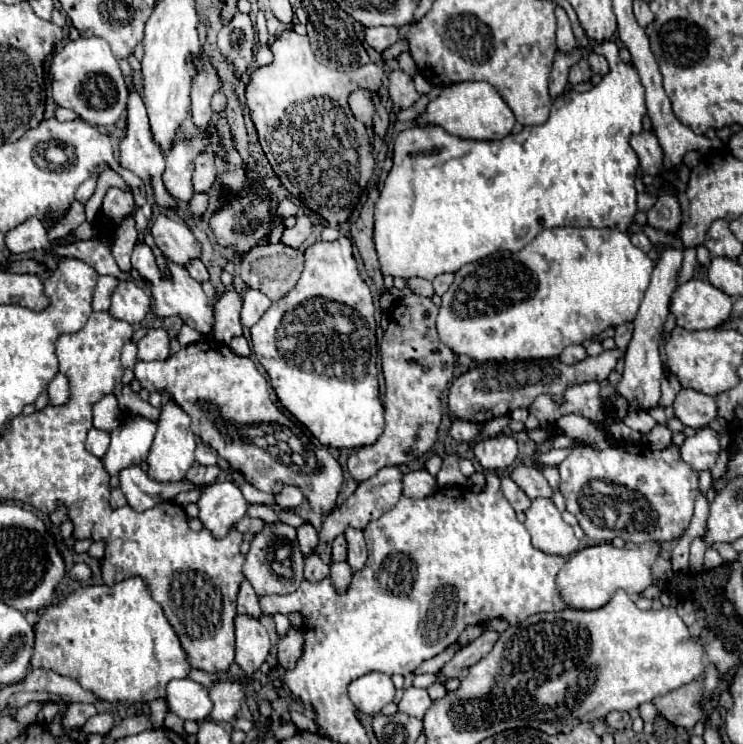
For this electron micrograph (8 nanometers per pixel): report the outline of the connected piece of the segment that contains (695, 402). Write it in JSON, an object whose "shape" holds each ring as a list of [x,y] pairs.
{"shape":[[[681,389],[673,403],[677,419],[687,427],[705,427],[717,419],[717,403],[713,397],[693,389]]]}

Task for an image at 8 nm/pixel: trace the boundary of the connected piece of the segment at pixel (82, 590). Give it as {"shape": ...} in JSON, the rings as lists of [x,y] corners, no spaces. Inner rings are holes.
{"shape":[[[129,577],[115,585],[79,587],[63,601],[45,607],[35,625],[35,653],[31,665],[71,677],[81,687],[93,691],[99,699],[125,705],[149,703],[157,697],[163,699],[167,683],[185,677],[191,669],[173,627],[169,625],[161,605],[151,599],[141,577]]]}

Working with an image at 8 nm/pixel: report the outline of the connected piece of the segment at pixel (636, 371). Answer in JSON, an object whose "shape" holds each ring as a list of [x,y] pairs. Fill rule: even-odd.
{"shape":[[[663,247],[661,257],[655,263],[649,289],[645,291],[643,303],[637,311],[635,321],[633,321],[633,327],[635,327],[633,339],[625,351],[625,371],[623,371],[623,379],[617,385],[617,393],[621,393],[631,405],[637,405],[643,409],[655,407],[659,403],[659,397],[661,397],[663,363],[659,357],[659,339],[661,339],[661,331],[665,325],[665,317],[669,313],[669,297],[675,289],[675,279],[677,279],[679,269],[681,269],[681,259],[683,259],[683,251]]]}

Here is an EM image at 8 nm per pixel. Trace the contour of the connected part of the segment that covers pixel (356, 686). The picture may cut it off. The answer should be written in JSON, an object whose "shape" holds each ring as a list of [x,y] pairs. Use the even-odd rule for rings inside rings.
{"shape":[[[367,673],[349,683],[349,697],[359,711],[375,715],[395,699],[395,685],[385,673]]]}

